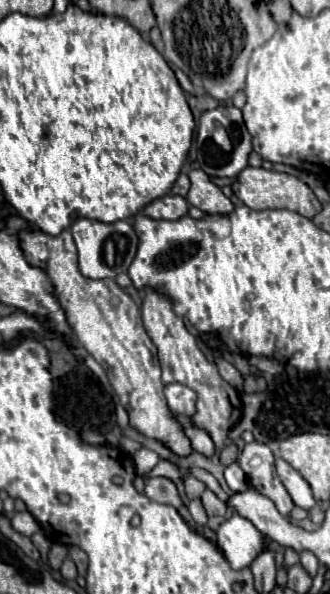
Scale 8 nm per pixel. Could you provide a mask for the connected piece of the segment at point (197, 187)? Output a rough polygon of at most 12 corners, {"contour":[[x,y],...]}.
{"contour":[[202,169],[190,171],[190,205],[208,215],[234,211],[232,201]]}

